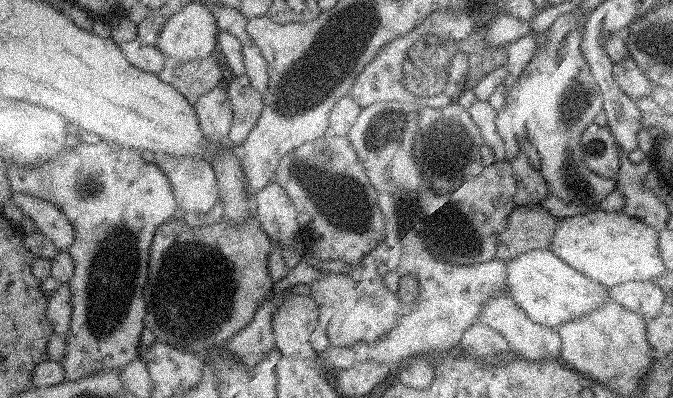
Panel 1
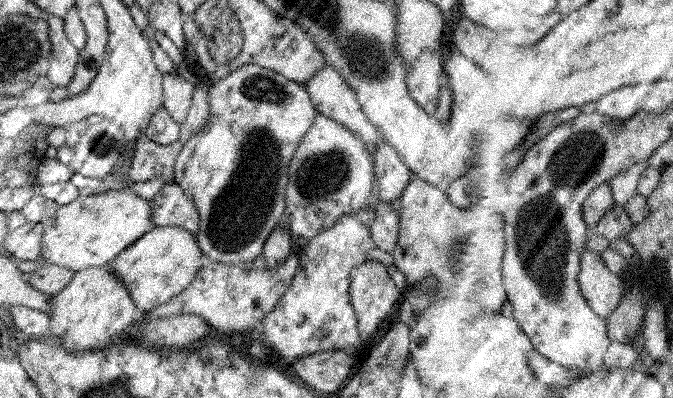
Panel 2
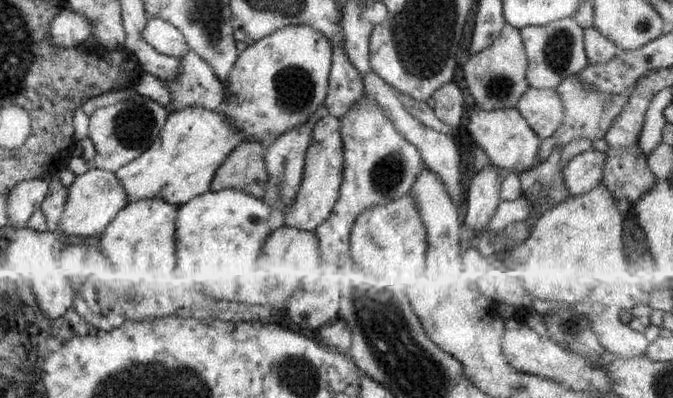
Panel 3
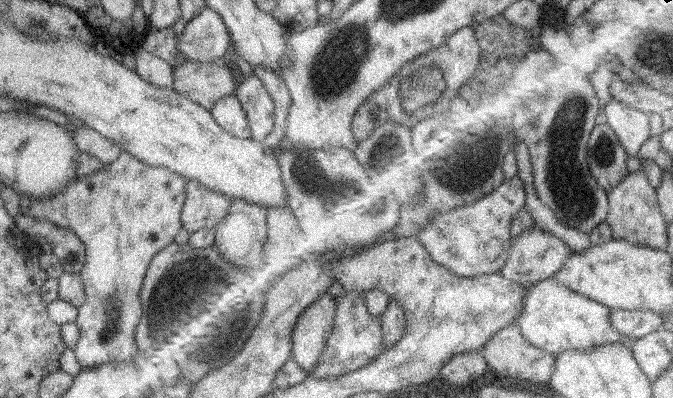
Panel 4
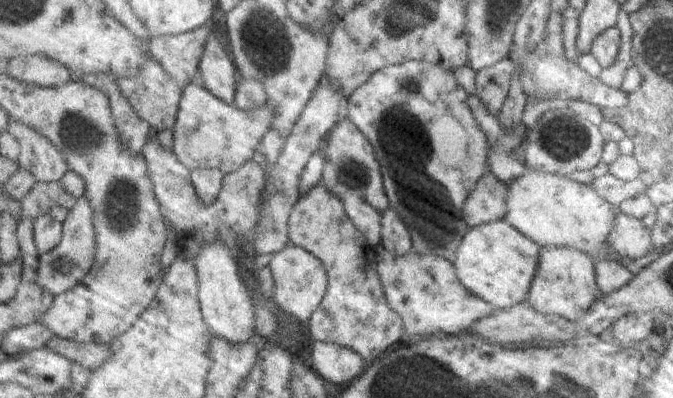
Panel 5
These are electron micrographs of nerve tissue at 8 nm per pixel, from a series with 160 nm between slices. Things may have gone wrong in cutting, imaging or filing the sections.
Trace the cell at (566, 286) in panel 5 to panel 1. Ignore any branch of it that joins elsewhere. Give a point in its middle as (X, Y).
(612, 346)

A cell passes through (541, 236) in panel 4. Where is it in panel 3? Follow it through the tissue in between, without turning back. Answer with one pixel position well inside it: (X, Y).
(241, 170)

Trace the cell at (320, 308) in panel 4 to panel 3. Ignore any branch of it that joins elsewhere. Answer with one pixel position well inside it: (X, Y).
(385, 239)

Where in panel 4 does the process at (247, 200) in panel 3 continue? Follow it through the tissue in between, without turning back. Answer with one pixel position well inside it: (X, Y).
(552, 316)

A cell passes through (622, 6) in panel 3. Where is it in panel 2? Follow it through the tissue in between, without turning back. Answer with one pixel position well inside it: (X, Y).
(651, 97)

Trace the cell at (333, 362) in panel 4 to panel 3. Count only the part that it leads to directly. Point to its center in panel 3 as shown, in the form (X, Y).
(380, 168)

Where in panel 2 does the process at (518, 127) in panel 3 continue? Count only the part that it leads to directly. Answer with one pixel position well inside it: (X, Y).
(354, 33)

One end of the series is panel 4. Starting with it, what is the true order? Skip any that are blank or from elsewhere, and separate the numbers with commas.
4, 1, 2, 5, 3

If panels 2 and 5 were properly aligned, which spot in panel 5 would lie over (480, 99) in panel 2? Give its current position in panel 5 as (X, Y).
(198, 106)

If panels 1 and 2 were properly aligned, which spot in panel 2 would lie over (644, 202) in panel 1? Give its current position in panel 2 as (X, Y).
(40, 207)

